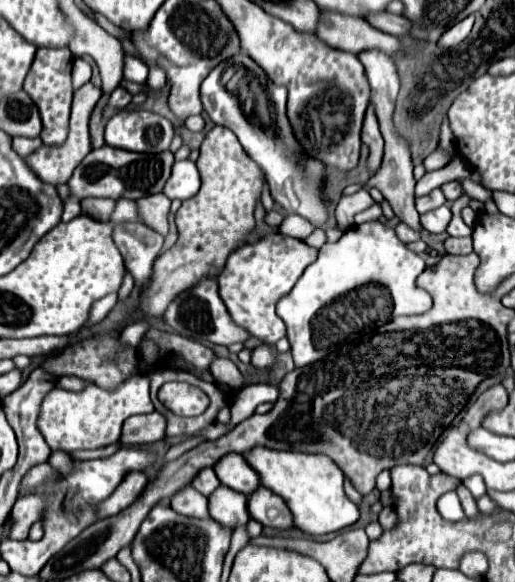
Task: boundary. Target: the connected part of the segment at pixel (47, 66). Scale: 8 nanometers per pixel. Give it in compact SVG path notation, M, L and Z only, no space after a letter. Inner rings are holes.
M41 47L41 49L37 49L35 61L25 77L25 83L23 83L23 89L33 97L35 105L41 111L43 131L39 137L43 139L45 145L61 145L67 139L69 111L71 111L71 97L73 97L71 65L73 65L73 55L69 49Z

